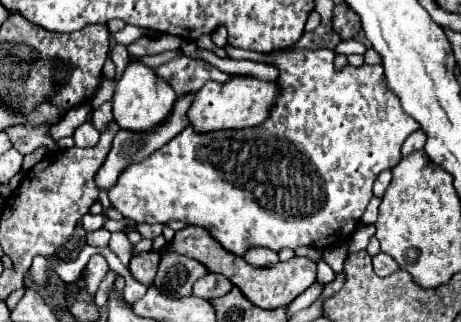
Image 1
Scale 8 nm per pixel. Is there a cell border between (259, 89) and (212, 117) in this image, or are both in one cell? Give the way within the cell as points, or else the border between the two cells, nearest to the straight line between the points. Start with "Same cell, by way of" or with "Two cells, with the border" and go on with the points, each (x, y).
Same cell, by way of (233, 102)

